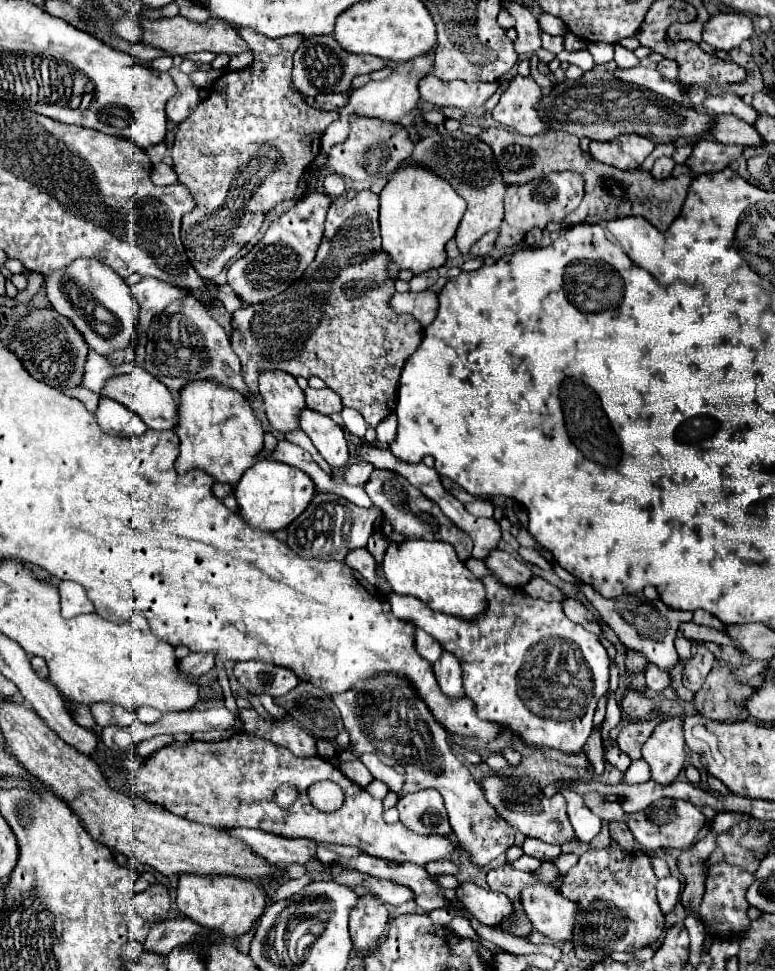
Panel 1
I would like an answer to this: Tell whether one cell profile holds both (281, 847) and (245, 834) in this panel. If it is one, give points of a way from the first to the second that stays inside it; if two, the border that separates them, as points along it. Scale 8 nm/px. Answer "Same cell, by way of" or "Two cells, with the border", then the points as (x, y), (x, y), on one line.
Same cell, by way of (263, 840)

